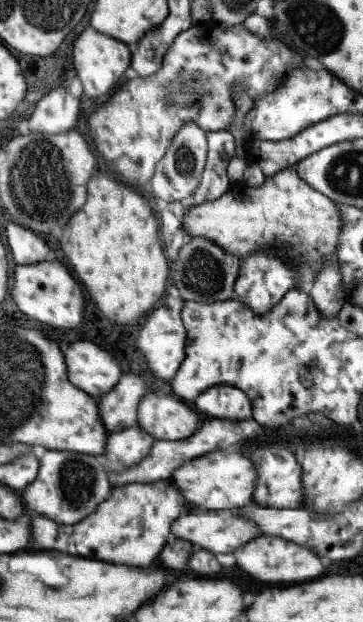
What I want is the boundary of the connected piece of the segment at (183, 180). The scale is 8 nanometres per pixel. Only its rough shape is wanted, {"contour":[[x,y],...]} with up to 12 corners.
{"contour":[[186,121],[149,180],[160,203],[197,189],[205,132]]}

